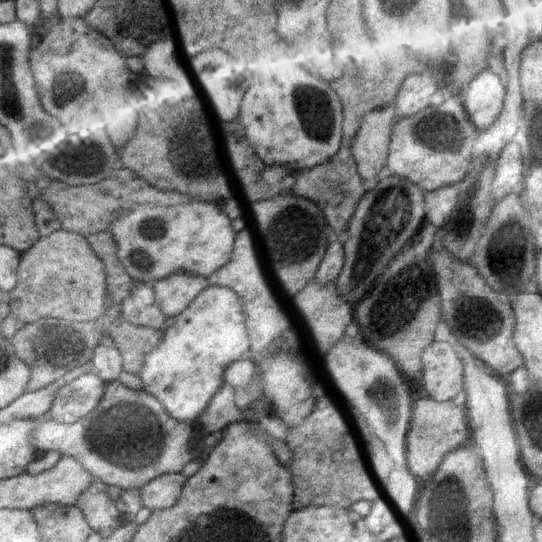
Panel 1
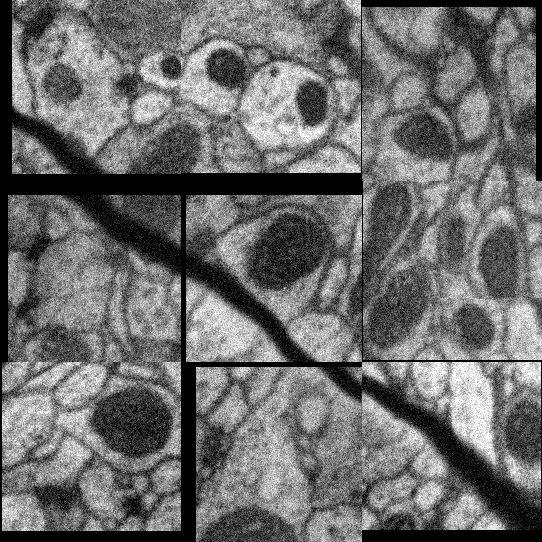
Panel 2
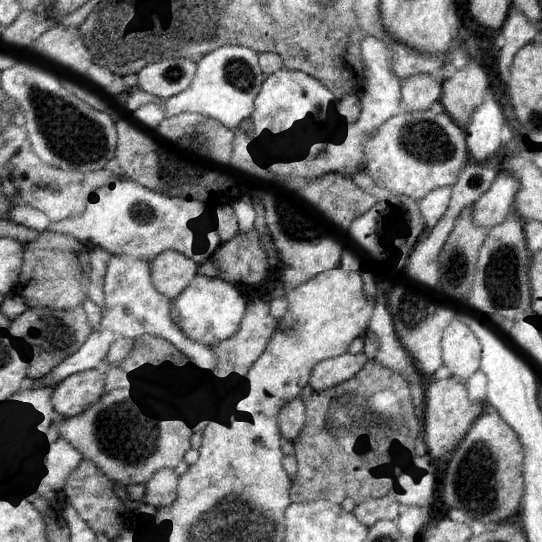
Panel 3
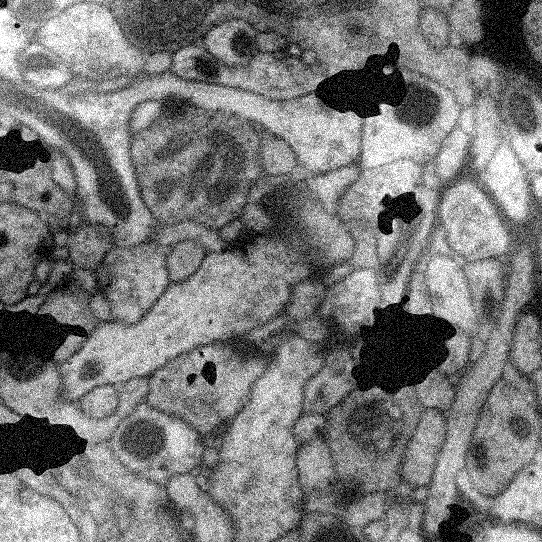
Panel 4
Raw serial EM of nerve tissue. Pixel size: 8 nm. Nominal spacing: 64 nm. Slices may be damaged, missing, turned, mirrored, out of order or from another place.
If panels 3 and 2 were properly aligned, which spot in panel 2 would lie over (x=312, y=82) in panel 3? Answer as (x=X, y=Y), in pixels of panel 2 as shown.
(x=303, y=69)

